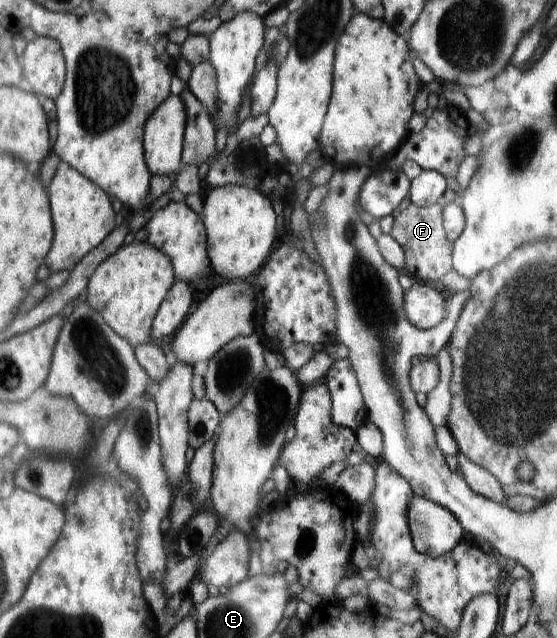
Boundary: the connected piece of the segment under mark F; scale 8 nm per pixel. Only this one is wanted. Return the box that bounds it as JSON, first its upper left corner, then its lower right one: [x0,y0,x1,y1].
[391,203,453,285]

